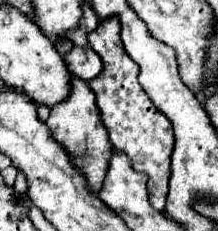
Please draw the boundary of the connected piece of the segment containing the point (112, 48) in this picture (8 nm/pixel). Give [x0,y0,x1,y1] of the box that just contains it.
[87,16,173,210]

